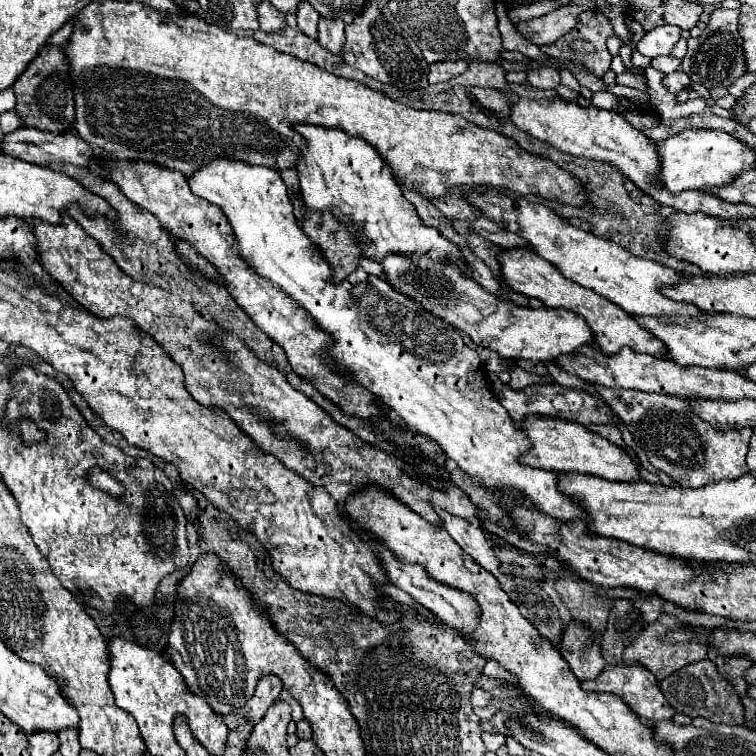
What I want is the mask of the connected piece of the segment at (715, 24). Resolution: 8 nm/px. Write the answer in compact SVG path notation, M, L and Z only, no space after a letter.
M717 7L711 13L711 19L705 31L699 37L689 39L689 51L683 57L681 67L693 83L705 87L729 87L741 75L747 73L747 63L743 59L743 37L739 33L739 9L723 9Z

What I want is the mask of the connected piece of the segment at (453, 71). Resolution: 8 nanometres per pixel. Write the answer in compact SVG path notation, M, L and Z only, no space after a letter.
M443 61L443 63L433 63L429 67L429 83L439 83L439 81L449 81L457 75L461 75L467 69L467 61Z

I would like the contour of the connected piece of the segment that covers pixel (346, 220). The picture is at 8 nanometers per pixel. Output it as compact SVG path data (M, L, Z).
M297 125L295 127L309 143L309 147L303 151L299 163L297 163L297 173L299 173L299 193L305 201L305 205L309 207L309 211L323 211L327 209L335 219L339 219L339 223L343 225L361 225L361 233L363 233L363 257L371 259L371 261L383 261L383 257L387 257L387 253L399 253L405 257L423 257L429 255L433 261L453 261L453 259L463 259L461 249L445 239L435 227L427 227L421 217L417 215L413 203L409 203L403 193L401 187L395 183L391 169L383 163L383 159L379 157L379 153L363 139L359 137L351 137L341 129L333 129L333 127L315 127L315 125Z

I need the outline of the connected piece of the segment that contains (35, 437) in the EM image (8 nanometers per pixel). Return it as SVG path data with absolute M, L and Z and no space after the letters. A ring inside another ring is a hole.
M21 421L21 433L23 433L23 441L25 443L33 443L33 441L43 441L45 439L45 435L31 421Z

